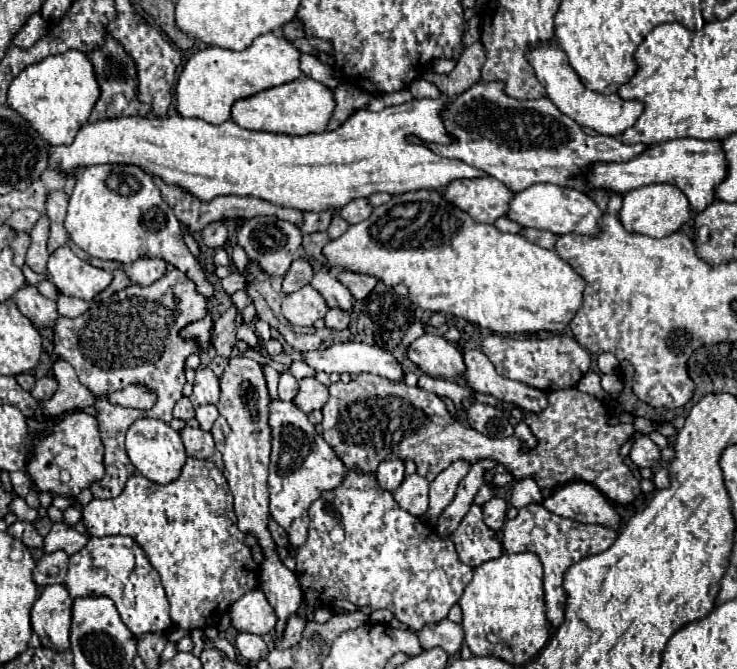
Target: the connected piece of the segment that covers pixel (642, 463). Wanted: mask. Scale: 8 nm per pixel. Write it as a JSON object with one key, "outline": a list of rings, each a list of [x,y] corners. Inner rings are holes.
{"outline":[[[641,435],[633,443],[629,457],[637,467],[655,467],[655,463],[661,461],[661,449],[647,435]]]}

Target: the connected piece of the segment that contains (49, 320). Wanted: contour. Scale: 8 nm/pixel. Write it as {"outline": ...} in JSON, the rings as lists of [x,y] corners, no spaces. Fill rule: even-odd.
{"outline":[[[25,285],[21,291],[15,293],[13,299],[19,311],[25,317],[29,317],[35,327],[53,327],[55,321],[59,319],[57,303],[39,295],[39,291],[33,285]]]}

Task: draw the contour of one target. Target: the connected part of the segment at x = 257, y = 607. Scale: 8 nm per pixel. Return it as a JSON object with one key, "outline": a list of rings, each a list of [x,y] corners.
{"outline":[[[253,589],[245,593],[239,601],[235,601],[229,609],[231,623],[237,631],[267,635],[275,631],[277,615],[275,609],[269,605],[261,589]]]}

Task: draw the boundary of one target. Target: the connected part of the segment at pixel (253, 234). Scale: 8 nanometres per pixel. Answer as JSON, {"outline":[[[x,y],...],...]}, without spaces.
{"outline":[[[253,217],[245,221],[245,225],[237,233],[237,243],[247,251],[249,259],[257,261],[261,269],[269,275],[283,277],[291,265],[291,261],[301,253],[301,231],[295,223],[277,219],[277,217]]]}

